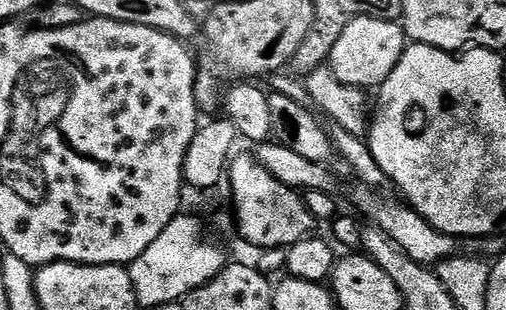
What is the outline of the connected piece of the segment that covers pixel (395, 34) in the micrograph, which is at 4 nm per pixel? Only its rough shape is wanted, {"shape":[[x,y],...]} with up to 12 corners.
{"shape":[[357,17],[329,66],[345,85],[378,89],[409,40],[398,22]]}

